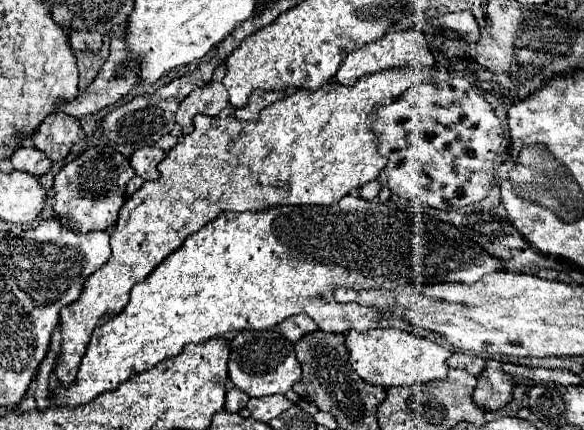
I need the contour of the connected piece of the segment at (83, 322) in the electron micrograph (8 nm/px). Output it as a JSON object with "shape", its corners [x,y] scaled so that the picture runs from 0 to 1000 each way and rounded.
{"shape":[[[700,151],[700,160],[659,160],[659,170],[618,179],[618,188],[601,202],[567,184],[543,212],[509,207],[502,221],[454,249],[440,281],[392,281],[392,272],[337,267],[330,277],[330,305],[286,351],[276,374],[272,416],[248,421],[241,440],[231,444],[207,481],[190,537],[193,588],[187,607],[146,653],[139,691],[104,719],[101,765],[108,774],[108,798],[101,840],[91,853],[94,877],[108,895],[122,895],[159,765],[207,728],[221,700],[224,667],[245,653],[289,588],[310,574],[324,547],[337,542],[378,491],[440,491],[471,477],[570,477],[604,440],[646,416],[659,393],[659,365],[646,356],[646,309],[635,291],[646,277],[646,253],[673,240],[704,198],[721,188],[745,188],[745,156]]]}

